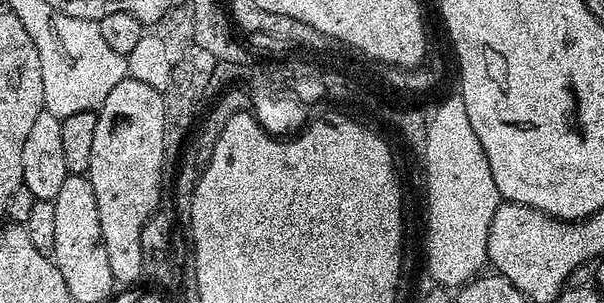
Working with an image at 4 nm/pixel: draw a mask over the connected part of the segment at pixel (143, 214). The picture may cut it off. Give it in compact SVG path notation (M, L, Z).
M130 75L121 80L96 110L95 140L87 176L99 207L103 247L107 247L111 275L118 286L135 284L145 272L143 231L149 216L162 204L163 113L163 92Z

